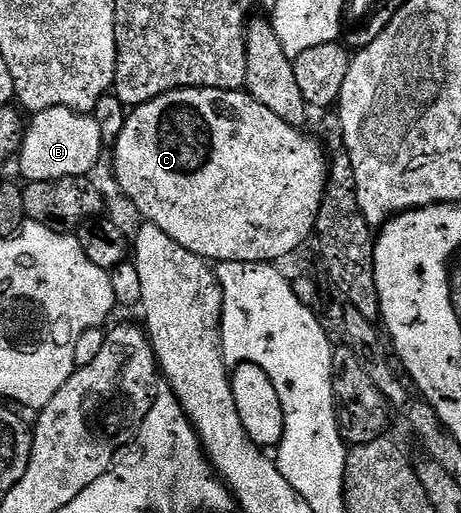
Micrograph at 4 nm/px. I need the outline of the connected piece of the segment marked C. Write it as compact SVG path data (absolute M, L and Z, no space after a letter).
M178 88L172 92L161 94L149 102L132 107L131 117L123 124L119 137L115 140L115 180L119 188L131 199L131 204L143 215L142 219L155 224L169 238L173 238L185 250L193 250L193 254L202 256L208 262L245 262L246 264L265 264L280 262L291 256L306 240L312 239L315 230L315 219L321 210L321 202L327 185L329 156L324 145L318 139L306 136L303 128L289 126L289 122L281 122L273 110L261 106L245 90L230 88Z

